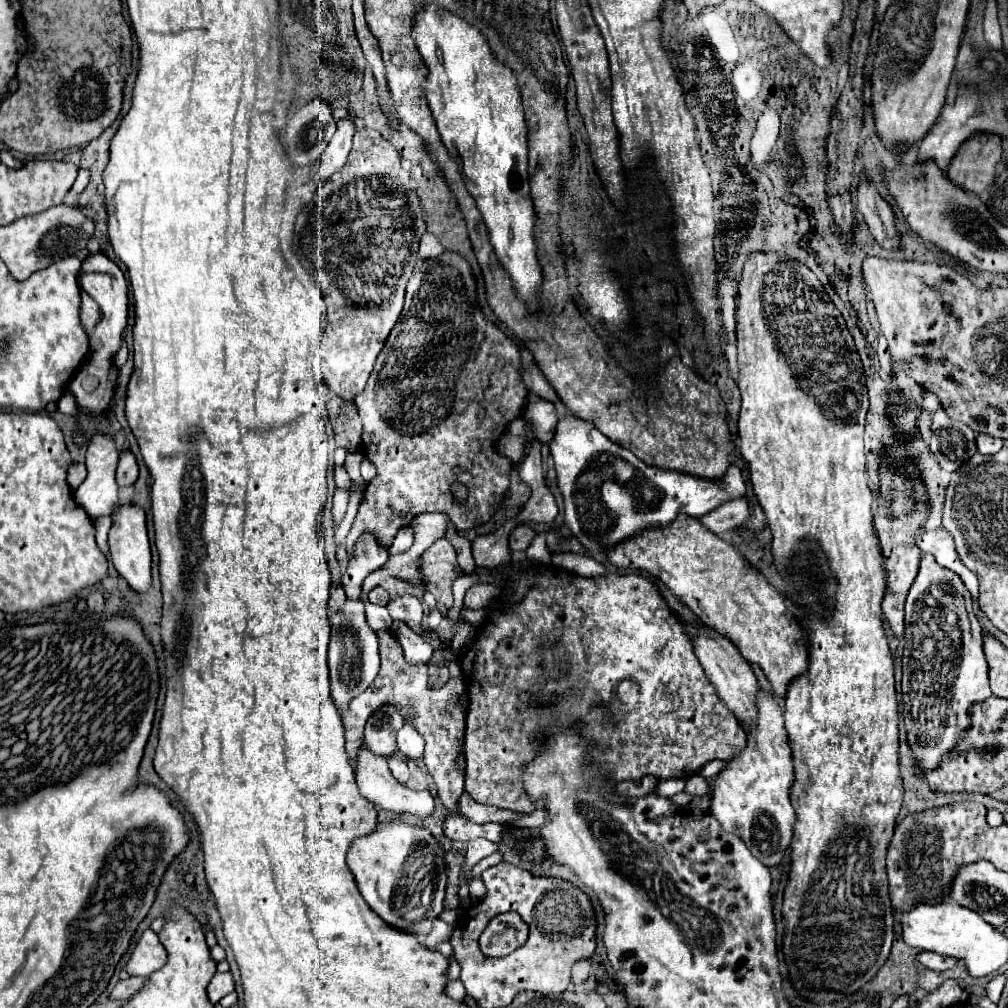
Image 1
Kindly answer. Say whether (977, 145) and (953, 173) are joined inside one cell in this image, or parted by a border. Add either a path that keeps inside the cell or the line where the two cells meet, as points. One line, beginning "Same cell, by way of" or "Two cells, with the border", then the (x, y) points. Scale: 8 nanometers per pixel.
Same cell, by way of (965, 161)

